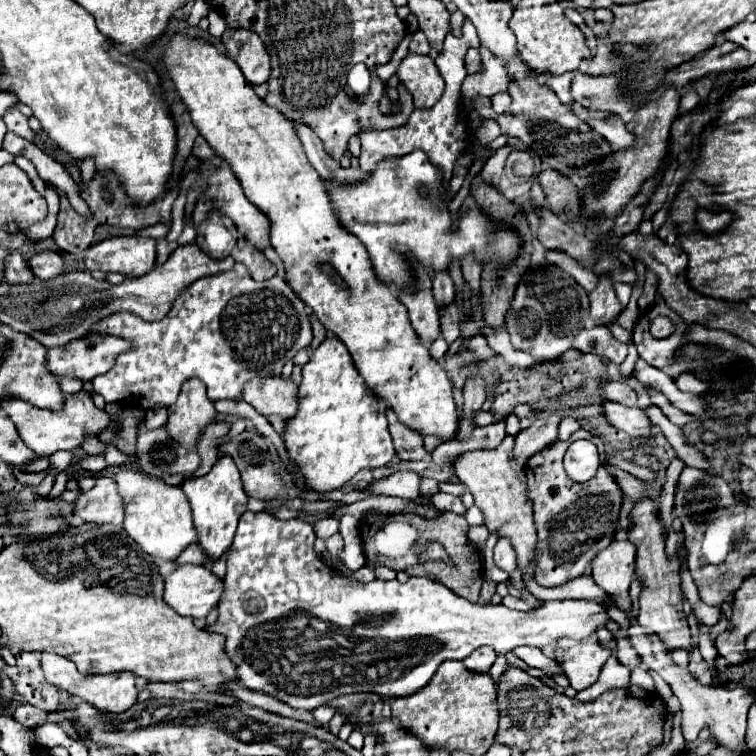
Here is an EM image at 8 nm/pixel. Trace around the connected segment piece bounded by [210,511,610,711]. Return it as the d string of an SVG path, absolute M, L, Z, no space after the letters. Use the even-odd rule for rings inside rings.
M246 511L242 517L240 517L240 523L238 523L238 531L236 531L236 537L234 537L234 543L232 543L232 551L228 555L228 561L226 561L226 577L224 577L224 583L226 583L226 591L224 591L224 599L220 599L220 605L218 605L218 621L210 627L210 631L216 631L216 633L222 633L226 637L226 653L228 657L238 665L238 679L244 683L244 687L252 689L252 691L264 691L272 697L278 697L280 701L288 703L290 707L294 709L306 709L306 711L314 711L316 707L332 701L334 697L340 697L340 695L348 695L348 693L376 693L376 695L388 695L388 697L410 697L414 693L418 693L430 679L432 675L436 673L438 665L446 659L464 659L468 657L476 647L482 647L482 645L488 645L488 647L494 647L496 654L506 654L506 651L512 651L520 645L528 645L528 647L538 647L538 649L546 649L546 647L554 647L554 643L558 643L560 639L586 639L590 637L592 633L596 633L596 629L604 627L608 623L608 605L606 603L598 603L598 601L578 601L578 599L564 599L564 601L544 601L540 607L534 607L530 609L528 613L524 611L512 611L504 605L478 605L478 603L470 603L466 601L464 597L456 595L454 591L450 591L446 585L438 583L438 581L432 581L428 577L410 577L404 585L398 585L398 581L372 581L372 583L360 583L360 581L352 581L348 577L344 577L342 573L338 571L332 571L330 565L326 565L314 551L314 541L316 541L316 531L310 523L306 521L282 521L278 517L274 517L272 513L266 513L266 511L260 511L260 513L254 513L254 511ZM292 611L308 611L312 617L318 617L318 619L324 619L344 631L348 631L348 635L352 635L352 639L364 639L364 643L348 643L348 647L352 647L352 651L348 651L348 655L352 655L352 659L344 659L344 651L338 651L338 649L322 649L320 653L324 653L324 657L318 657L318 653L302 653L302 655L294 655L294 651L284 651L280 647L280 617L288 617ZM252 667L280 667L280 687L262 687L262 671L252 671Z

